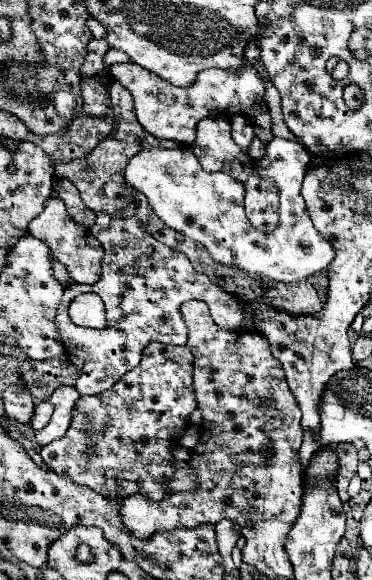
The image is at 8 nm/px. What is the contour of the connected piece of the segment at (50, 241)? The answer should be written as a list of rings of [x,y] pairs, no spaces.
[[[56,195],[48,197],[48,201],[44,201],[44,211],[34,217],[28,225],[28,231],[32,237],[44,241],[52,253],[56,255],[56,259],[68,269],[68,273],[72,275],[72,279],[76,283],[96,283],[100,279],[100,261],[102,261],[102,245],[98,243],[98,239],[90,233],[90,229],[78,225],[76,221],[72,221],[72,217],[68,215],[64,201]]]

